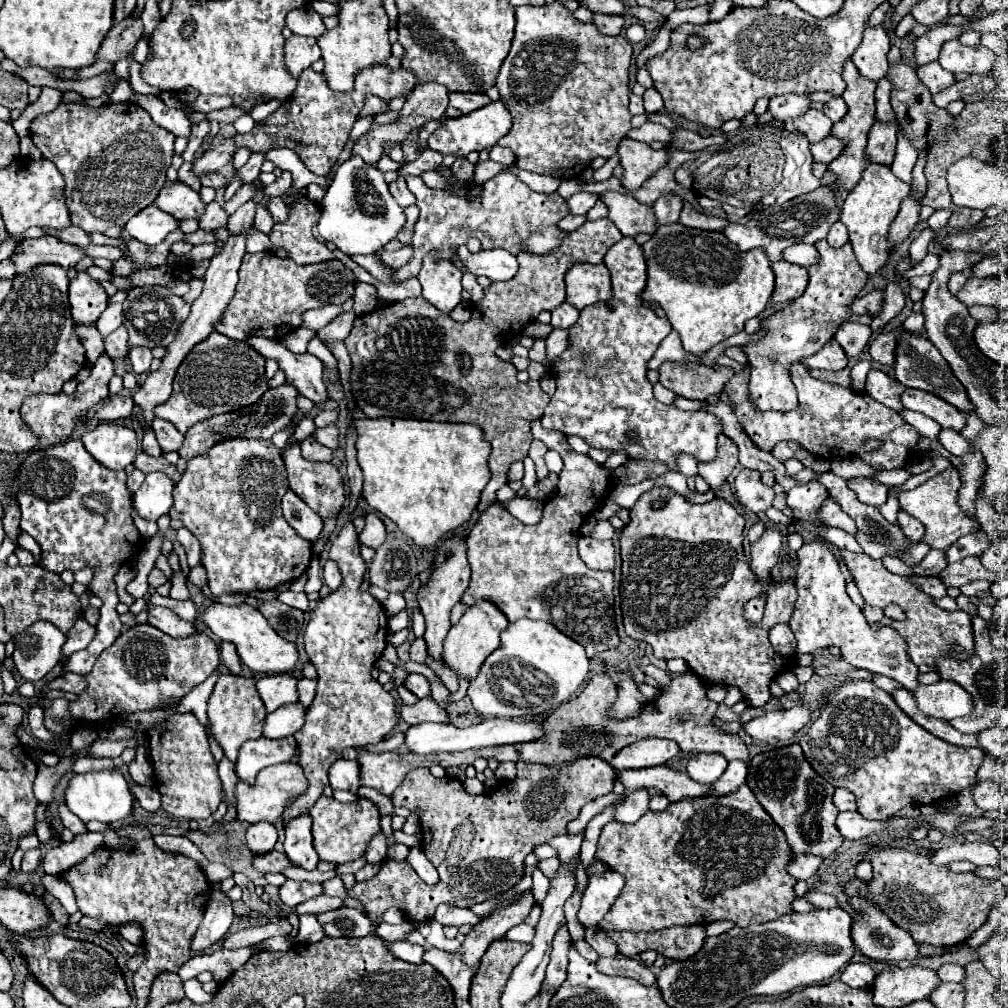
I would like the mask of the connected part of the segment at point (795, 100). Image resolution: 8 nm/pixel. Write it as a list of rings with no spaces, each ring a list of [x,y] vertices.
[[[783,94],[783,96],[773,96],[769,102],[769,110],[773,118],[779,122],[807,112],[809,106],[811,106],[809,94]]]

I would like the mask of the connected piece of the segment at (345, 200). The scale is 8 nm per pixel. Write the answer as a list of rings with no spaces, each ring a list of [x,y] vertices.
[[[347,160],[343,162],[331,186],[325,192],[321,202],[321,220],[319,220],[319,234],[333,242],[345,254],[373,254],[381,250],[387,242],[395,240],[405,224],[405,212],[391,196],[383,174],[377,166],[367,168],[363,160]]]

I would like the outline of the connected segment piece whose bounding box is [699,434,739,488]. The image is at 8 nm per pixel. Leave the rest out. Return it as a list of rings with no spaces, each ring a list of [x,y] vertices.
[[[719,434],[719,456],[711,464],[699,464],[699,474],[711,488],[721,486],[737,466],[737,448],[735,442]]]

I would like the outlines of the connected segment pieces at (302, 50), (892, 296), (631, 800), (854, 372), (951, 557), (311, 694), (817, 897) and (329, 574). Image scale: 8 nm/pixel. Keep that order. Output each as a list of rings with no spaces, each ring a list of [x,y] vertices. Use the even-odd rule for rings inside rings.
[[[293,34],[285,44],[285,64],[295,78],[299,78],[299,74],[319,58],[321,58],[321,52],[319,52],[317,40],[311,36]]]
[[[889,283],[885,287],[883,297],[883,312],[871,322],[873,330],[879,330],[881,326],[885,326],[885,324],[887,324],[891,318],[895,318],[895,316],[903,310],[903,306],[905,306],[906,295],[902,288],[895,283]]]
[[[635,790],[629,792],[627,798],[615,806],[615,814],[613,820],[621,822],[621,824],[635,824],[645,812],[649,812],[649,792],[647,790]]]
[[[859,360],[853,368],[851,368],[851,380],[853,380],[853,384],[851,384],[851,388],[857,392],[857,390],[863,390],[863,386],[865,386],[865,378],[867,378],[867,372],[871,370],[871,362],[867,362],[867,360]]]
[[[977,530],[969,536],[963,536],[959,538],[945,554],[947,554],[947,562],[955,562],[955,560],[961,560],[961,558],[967,558],[967,556],[981,556],[987,548],[991,546],[991,540],[985,532]]]
[[[301,678],[299,680],[299,702],[303,704],[311,704],[315,698],[315,690],[317,690],[317,680],[309,680],[309,678]]]
[[[809,892],[805,894],[805,900],[811,902],[815,908],[833,908],[837,906],[837,900],[829,894],[821,894],[821,892]]]
[[[327,560],[325,566],[323,566],[323,582],[325,582],[331,590],[343,586],[343,576],[341,576],[341,572],[339,572],[339,568],[337,568],[337,564],[335,564],[333,560]]]

